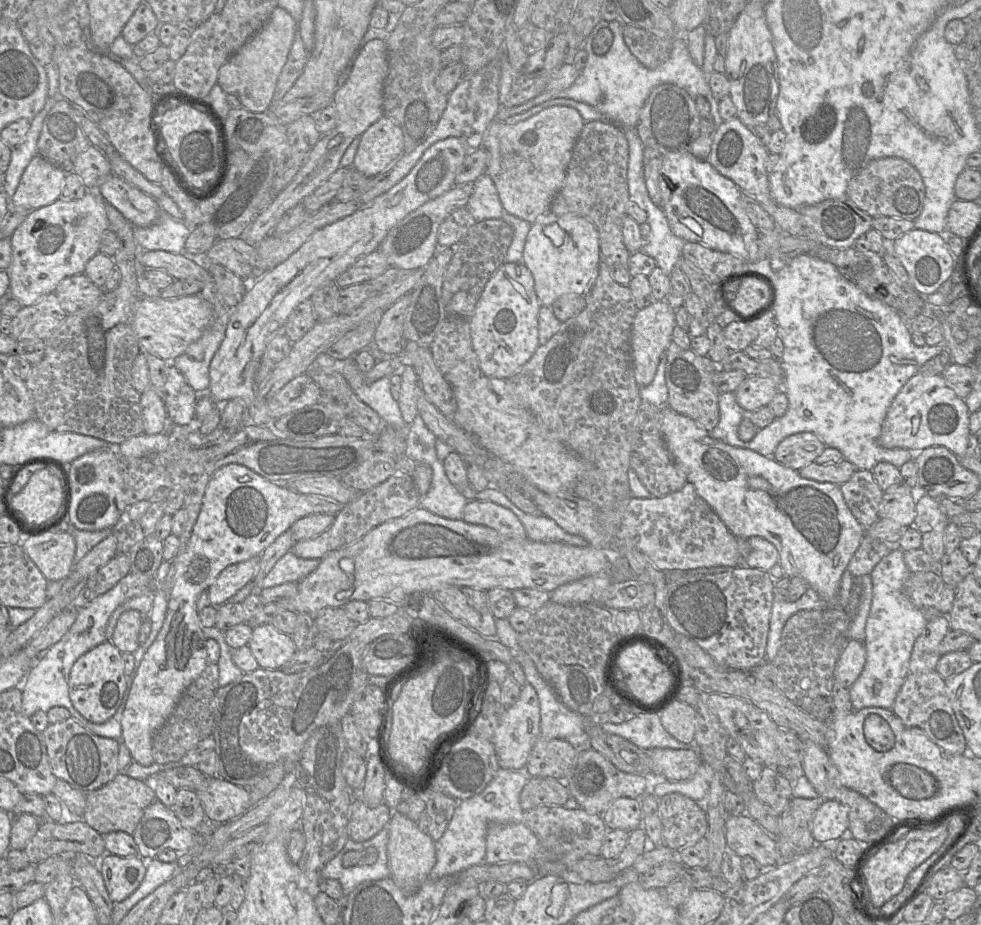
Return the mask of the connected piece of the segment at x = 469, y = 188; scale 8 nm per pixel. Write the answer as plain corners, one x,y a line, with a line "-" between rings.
473,184
453,186
442,195
424,203
410,212
387,233
378,247
391,267
403,270
424,269
440,249
437,242
438,228
456,209
466,207
473,192

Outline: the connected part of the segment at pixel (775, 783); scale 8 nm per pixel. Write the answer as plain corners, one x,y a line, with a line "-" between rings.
764,766
759,778
753,782
753,792
775,815
780,816
793,797
792,781
776,768

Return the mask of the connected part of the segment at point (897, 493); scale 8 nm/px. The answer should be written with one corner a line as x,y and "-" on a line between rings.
899,484
886,492
879,506
879,519
891,519
909,528
916,517
916,489

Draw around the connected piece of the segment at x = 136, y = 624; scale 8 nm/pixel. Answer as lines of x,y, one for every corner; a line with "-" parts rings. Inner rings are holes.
128,610
120,615
110,640
120,652
133,653
138,649
142,621
143,615
137,610

